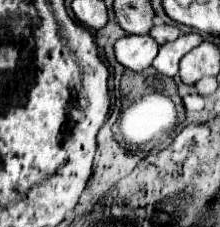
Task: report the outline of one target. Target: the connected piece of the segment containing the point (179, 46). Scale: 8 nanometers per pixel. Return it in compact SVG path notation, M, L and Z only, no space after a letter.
M186 34L180 36L174 42L168 42L164 46L160 46L158 56L154 58L154 68L162 74L162 76L170 76L174 78L178 74L178 62L182 60L184 54L188 54L194 46L198 46L202 42L202 38L198 34Z

